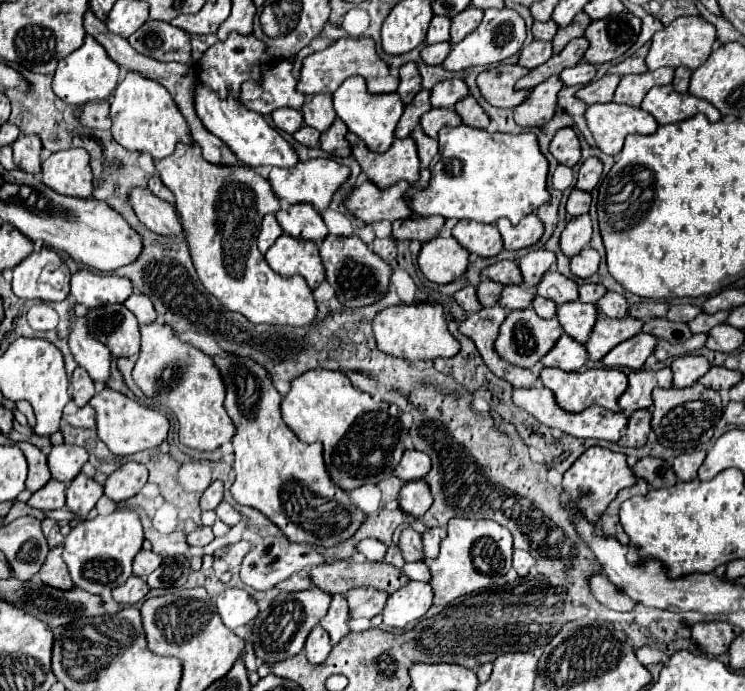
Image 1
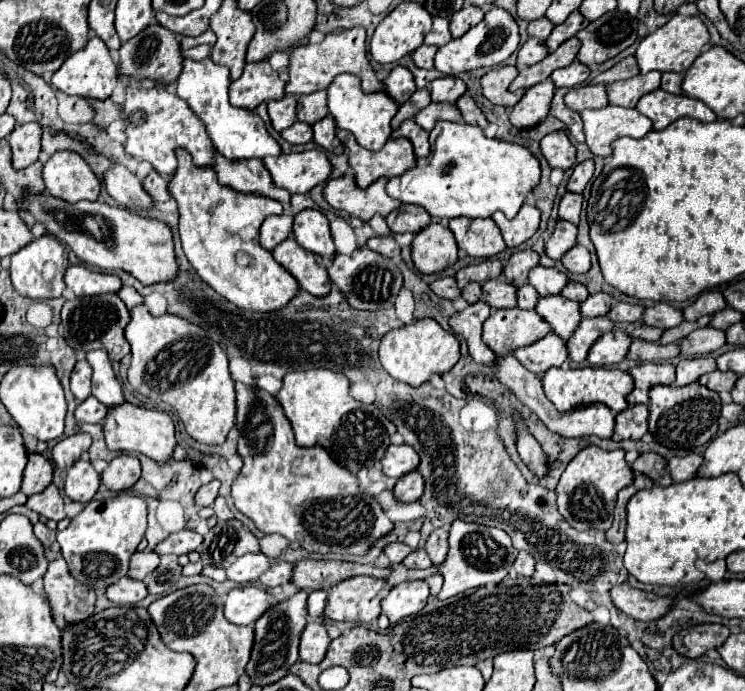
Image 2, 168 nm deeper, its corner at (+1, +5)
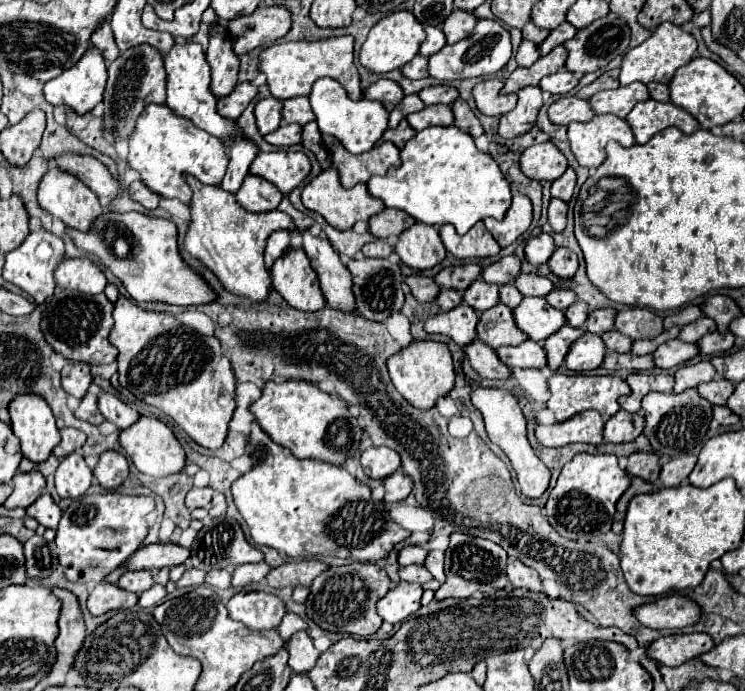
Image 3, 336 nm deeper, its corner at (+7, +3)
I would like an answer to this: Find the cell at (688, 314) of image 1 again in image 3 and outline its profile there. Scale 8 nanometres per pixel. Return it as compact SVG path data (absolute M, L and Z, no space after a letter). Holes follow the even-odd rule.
M629 308L617 312L613 328L621 334L627 334L631 340L655 338L663 332L663 320L647 308ZM647 334L655 334L655 336L647 336Z

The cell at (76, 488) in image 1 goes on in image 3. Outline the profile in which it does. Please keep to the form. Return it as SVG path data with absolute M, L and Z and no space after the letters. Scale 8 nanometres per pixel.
M73 452L61 460L55 472L55 488L61 498L79 498L91 486L93 472L85 464L81 452Z

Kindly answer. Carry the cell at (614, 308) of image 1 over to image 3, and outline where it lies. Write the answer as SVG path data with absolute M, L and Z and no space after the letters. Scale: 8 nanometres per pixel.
M575 302L575 304L571 304L571 306L565 310L567 324L573 326L573 328L581 328L583 322L587 320L587 312L589 312L589 306L587 306L585 302Z

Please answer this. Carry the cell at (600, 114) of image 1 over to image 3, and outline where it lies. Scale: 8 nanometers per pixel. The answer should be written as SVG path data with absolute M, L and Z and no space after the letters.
M609 114L595 116L591 122L585 122L585 124L571 122L567 126L567 136L569 136L571 152L575 154L575 160L589 170L597 168L603 162L605 158L603 148L607 146L607 142L615 140L621 146L635 144L633 132L627 120L621 120Z

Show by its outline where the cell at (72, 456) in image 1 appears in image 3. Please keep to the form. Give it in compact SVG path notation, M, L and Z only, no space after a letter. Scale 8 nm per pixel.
M61 428L59 434L61 434L61 442L53 448L53 454L57 458L65 458L85 444L85 434L77 428Z

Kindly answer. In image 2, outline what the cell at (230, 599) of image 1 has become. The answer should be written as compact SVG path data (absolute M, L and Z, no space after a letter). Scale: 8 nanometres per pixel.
M237 586L225 598L225 618L231 624L253 624L265 608L273 604L273 598L257 586Z

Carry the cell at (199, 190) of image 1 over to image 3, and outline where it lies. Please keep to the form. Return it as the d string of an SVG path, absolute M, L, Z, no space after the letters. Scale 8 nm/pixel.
M199 184L191 198L191 224L185 236L185 248L221 280L225 290L251 300L263 300L271 288L269 272L263 266L263 252L273 230L295 230L295 224L279 210L251 214L241 208L235 196L227 194L221 186Z

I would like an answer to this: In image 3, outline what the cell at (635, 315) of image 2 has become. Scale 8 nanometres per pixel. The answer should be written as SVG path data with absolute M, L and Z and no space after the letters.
M601 308L601 310L593 310L587 316L585 322L585 330L593 332L593 334L603 334L607 330L611 330L611 322L615 318L615 310L613 308Z

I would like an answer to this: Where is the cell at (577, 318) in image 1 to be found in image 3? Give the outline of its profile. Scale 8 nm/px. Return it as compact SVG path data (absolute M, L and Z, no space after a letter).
M523 298L521 304L513 310L513 318L519 330L537 342L543 342L543 338L549 338L565 324L563 312L549 306L545 298Z

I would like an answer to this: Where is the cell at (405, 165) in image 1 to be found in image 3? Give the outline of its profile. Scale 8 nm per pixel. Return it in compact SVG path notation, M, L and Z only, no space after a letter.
M323 136L323 144L331 152L331 160L337 166L345 188L359 182L369 182L369 178L375 174L385 174L389 166L399 166L399 148L391 142L383 142L381 146L357 156L349 154L333 136Z

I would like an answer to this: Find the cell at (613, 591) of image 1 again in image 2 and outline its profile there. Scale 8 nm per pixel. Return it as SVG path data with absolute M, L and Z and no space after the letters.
M627 582L613 586L609 594L611 594L613 604L621 612L629 614L635 620L643 620L643 622L657 620L671 608L671 598L663 598L651 592L631 588Z

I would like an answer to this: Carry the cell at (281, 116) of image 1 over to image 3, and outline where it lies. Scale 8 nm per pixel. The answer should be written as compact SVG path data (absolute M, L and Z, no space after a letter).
M273 96L263 98L255 104L255 120L257 120L257 130L261 136L279 128L279 124L281 124L279 106L281 106L281 102Z

